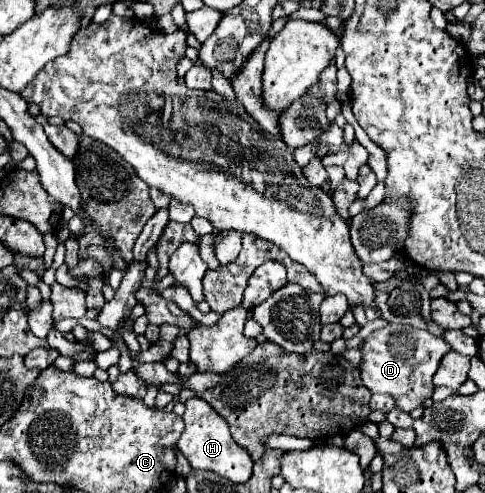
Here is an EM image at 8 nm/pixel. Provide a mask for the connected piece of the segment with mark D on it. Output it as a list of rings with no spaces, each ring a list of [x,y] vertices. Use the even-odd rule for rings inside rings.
[[[387,323],[383,329],[373,331],[361,343],[361,379],[371,393],[389,393],[395,399],[395,407],[403,411],[413,411],[423,405],[433,395],[433,375],[439,367],[443,355],[451,351],[443,337],[435,337],[425,329],[415,329],[411,325]]]

